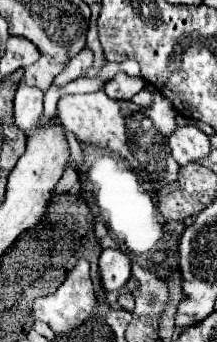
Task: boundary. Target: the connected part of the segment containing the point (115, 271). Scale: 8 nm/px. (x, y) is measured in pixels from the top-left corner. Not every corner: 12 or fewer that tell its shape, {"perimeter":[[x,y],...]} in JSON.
{"perimeter":[[119,249],[99,257],[101,287],[107,293],[131,279],[129,257]]}

